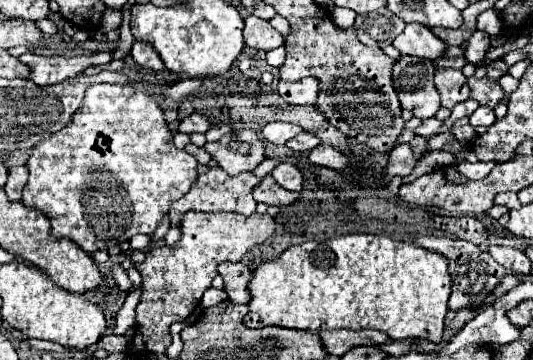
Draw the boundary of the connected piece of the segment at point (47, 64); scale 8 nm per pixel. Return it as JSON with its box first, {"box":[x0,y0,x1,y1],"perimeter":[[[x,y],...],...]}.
{"box":[18,53,112,85],"perimeter":[[[94,53],[88,57],[42,57],[42,55],[20,55],[18,57],[24,65],[30,69],[30,79],[36,85],[54,85],[58,81],[76,77],[82,73],[82,69],[90,65],[106,65],[112,61],[112,53]]]}

